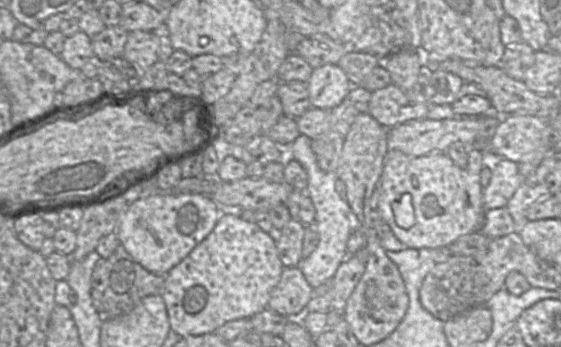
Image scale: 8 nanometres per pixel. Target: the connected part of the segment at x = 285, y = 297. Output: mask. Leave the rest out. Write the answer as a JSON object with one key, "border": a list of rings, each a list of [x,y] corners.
{"border":[[[284,267],[279,282],[271,292],[267,308],[286,316],[289,321],[299,321],[307,311],[312,291],[299,267]]]}

